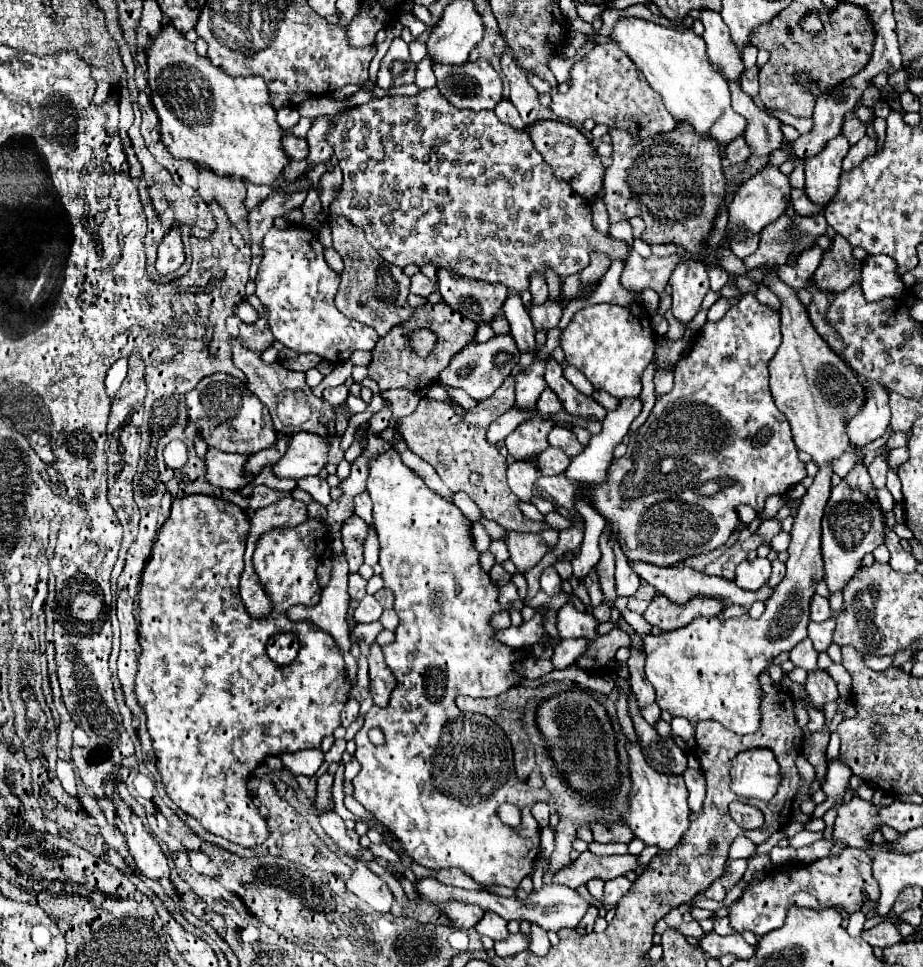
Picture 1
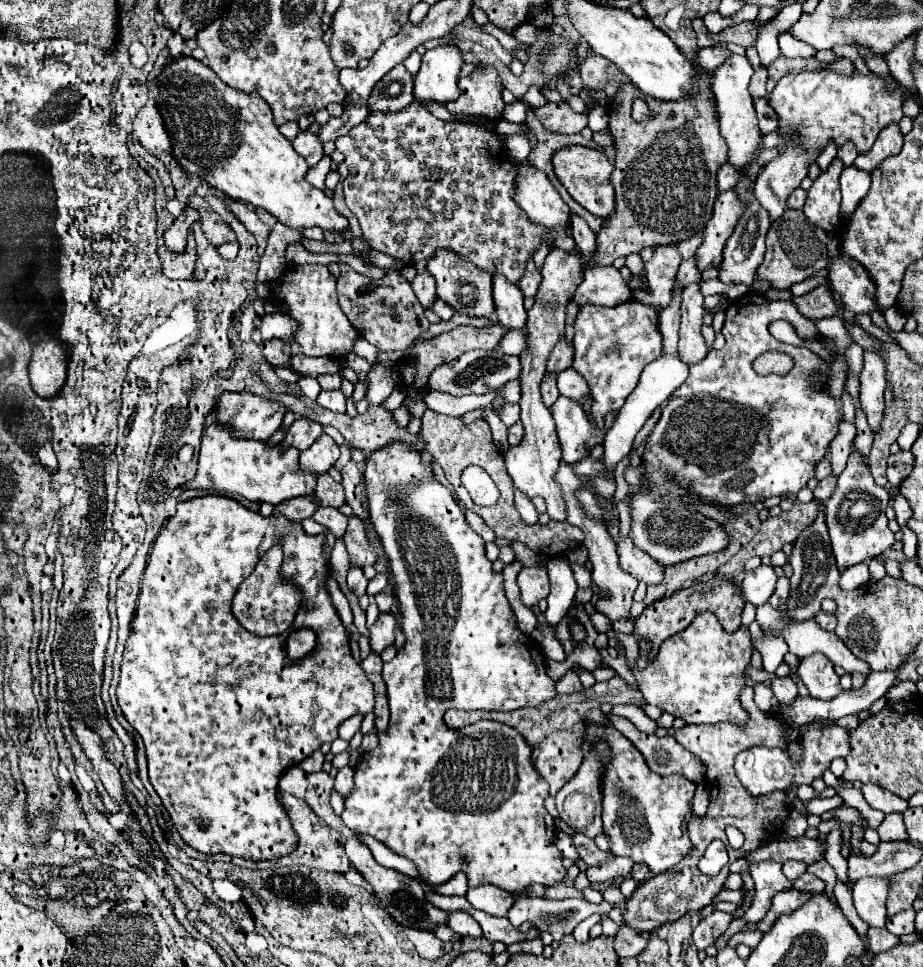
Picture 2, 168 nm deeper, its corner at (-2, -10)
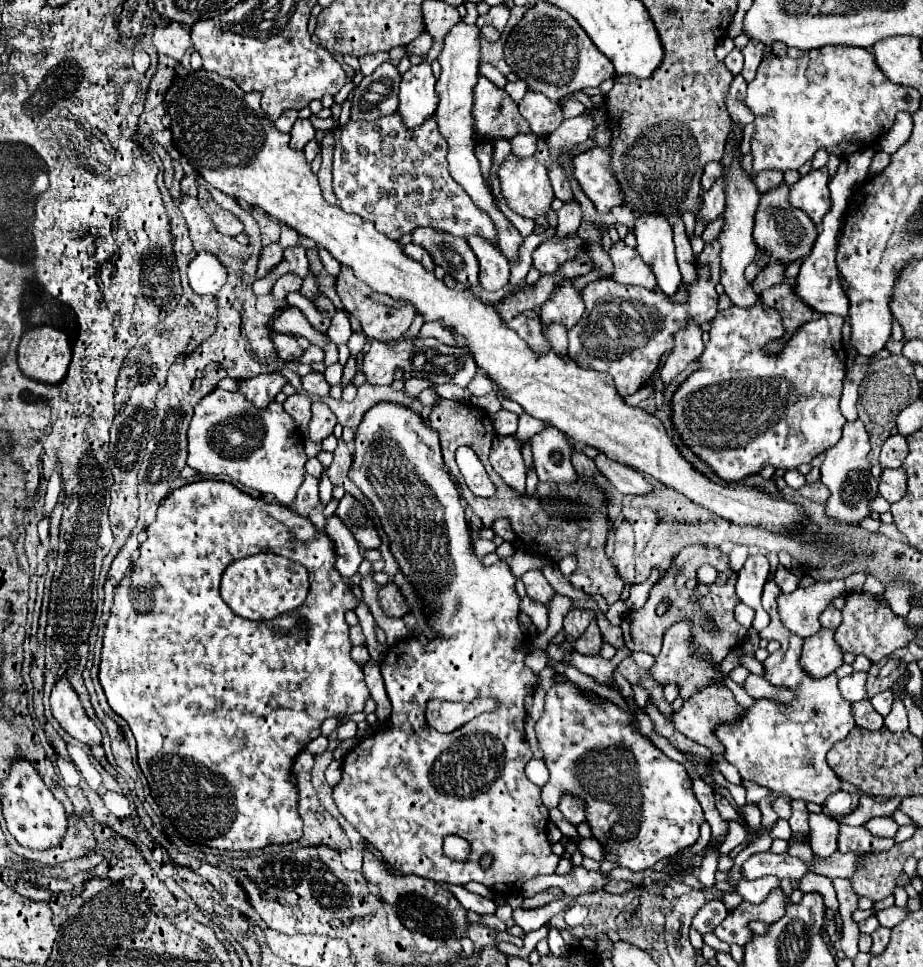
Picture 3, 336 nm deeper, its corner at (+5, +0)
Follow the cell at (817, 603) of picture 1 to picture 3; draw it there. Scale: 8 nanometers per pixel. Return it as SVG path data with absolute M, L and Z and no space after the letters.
M833 606L825 608L825 612L821 612L821 616L819 616L819 622L821 622L823 628L835 630L839 626L839 622L841 622L841 610L837 610Z

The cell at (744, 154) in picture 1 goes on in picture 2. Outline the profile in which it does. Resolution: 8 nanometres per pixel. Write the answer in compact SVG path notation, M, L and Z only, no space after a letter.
M724 164L718 170L718 192L726 192L732 190L736 186L736 170L732 170L732 166Z

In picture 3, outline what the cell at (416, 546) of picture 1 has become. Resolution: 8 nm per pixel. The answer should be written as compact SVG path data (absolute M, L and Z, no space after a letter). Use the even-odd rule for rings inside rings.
M381 402L381 404L375 404L363 418L361 426L357 428L357 434L355 434L355 456L353 456L353 464L351 464L351 470L349 470L349 478L357 484L357 488L365 494L365 498L375 506L375 512L381 520L381 526L389 538L389 548L391 548L391 554L393 558L397 560L399 564L399 570L405 574L405 578L413 584L417 596L421 602L425 602L425 616L427 616L427 626L431 630L435 630L435 638L433 642L427 642L427 646L415 646L415 638L411 640L403 640L395 646L389 648L389 652L385 654L385 658L381 660L381 674L383 674L383 680L385 680L385 690L387 690L387 696L391 700L391 706L393 706L393 714L389 718L389 726L387 730L377 730L373 736L369 738L361 738L359 744L357 744L357 750L349 750L345 754L345 760L343 760L343 776L339 780L339 784L333 788L333 798L335 798L335 804L339 808L339 812L345 816L345 820L373 846L377 848L381 854L383 854L383 860L397 872L401 874L415 874L415 876L421 876L421 878L427 878L427 880L435 880L435 882L449 882L449 884L459 884L459 886L465 886L467 882L481 882L485 884L489 890L499 890L503 894L519 894L523 882L527 882L529 878L535 878L539 874L553 874L557 864L559 864L559 858L553 854L551 850L551 844L547 840L547 824L549 824L549 812L547 808L541 804L541 788L535 786L527 776L525 776L525 764L533 758L531 754L531 748L529 744L525 742L525 698L539 686L537 682L537 674L531 672L527 666L525 666L525 652L519 648L525 640L525 634L521 632L519 628L519 622L517 622L517 616L519 616L519 594L515 592L515 582L517 578L511 574L509 566L505 562L497 562L493 566L485 566L475 550L473 550L473 540L471 540L471 528L465 520L465 512L463 512L463 506L461 506L461 498L459 498L459 492L455 488L455 484L451 482L449 474L445 472L445 464L443 464L443 458L441 458L441 448L439 448L439 438L437 438L437 432L431 430L429 426L425 426L425 422L413 414L409 408L403 408L399 404L389 404L389 402ZM431 698L441 698L441 700L459 700L459 702L469 702L469 700L475 700L475 698L495 698L499 702L499 708L495 712L485 712L477 718L473 718L471 722L467 722L465 726L457 728L453 734L439 734L437 730L429 728L427 720L425 720L425 708L427 708L427 702ZM447 834L457 834L461 838L467 838L467 842L471 844L471 854L465 862L455 862L455 860L449 860L445 858L443 854L443 836ZM483 854L491 854L495 856L495 862L489 870L481 870L479 866L479 858Z

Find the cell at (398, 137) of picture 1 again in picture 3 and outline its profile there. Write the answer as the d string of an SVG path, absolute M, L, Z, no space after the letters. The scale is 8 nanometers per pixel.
M397 112L389 116L381 116L381 120L373 122L357 122L349 120L345 126L333 128L335 138L335 162L333 162L333 190L339 200L339 206L347 214L359 214L361 218L373 222L377 230L391 240L401 240L401 236L411 234L419 226L429 226L441 232L449 232L457 238L481 236L497 246L497 228L493 228L493 220L465 196L465 190L449 176L447 166L447 150L449 144L441 132L437 132L435 116L429 116L421 128L405 128L405 122Z

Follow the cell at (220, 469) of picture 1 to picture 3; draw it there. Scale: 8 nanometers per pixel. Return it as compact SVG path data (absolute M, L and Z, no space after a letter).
M213 390L195 406L195 416L191 420L187 440L187 466L197 470L201 476L229 476L247 488L259 490L261 494L273 494L275 500L283 506L291 506L295 502L297 488L301 486L301 480L305 476L307 454L303 450L303 434L297 430L293 418L283 410L281 404L271 402L265 410L257 410L239 392Z

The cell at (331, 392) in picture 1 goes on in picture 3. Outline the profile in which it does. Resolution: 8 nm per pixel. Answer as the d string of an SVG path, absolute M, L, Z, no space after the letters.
M309 372L307 376L301 378L303 382L303 390L309 392L309 394L317 394L317 396L329 396L329 390L331 390L331 384L327 384L325 376L319 374L319 372Z

